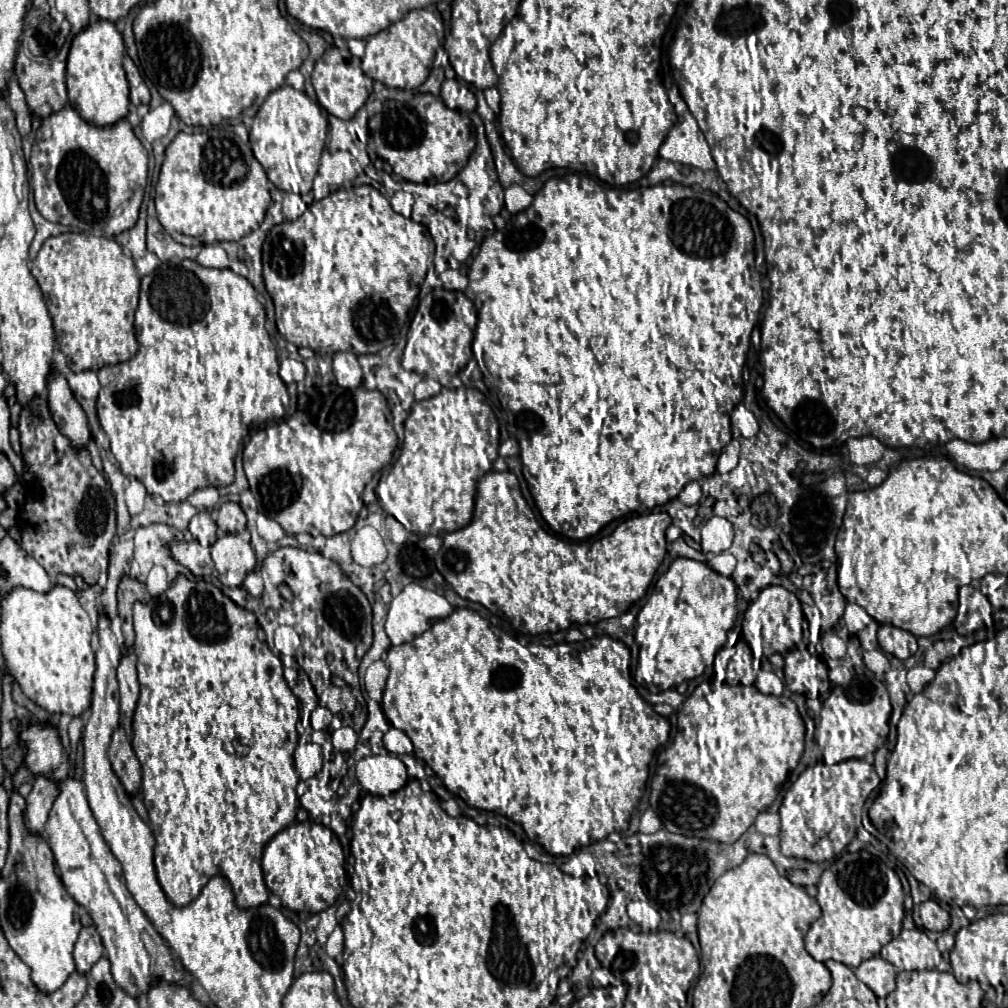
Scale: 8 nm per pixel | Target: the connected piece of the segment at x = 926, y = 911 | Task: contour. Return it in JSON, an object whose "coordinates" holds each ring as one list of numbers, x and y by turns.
{"coordinates":[[934,899,920,903,918,915,920,915,922,927,928,931,946,931,950,925,950,915]]}

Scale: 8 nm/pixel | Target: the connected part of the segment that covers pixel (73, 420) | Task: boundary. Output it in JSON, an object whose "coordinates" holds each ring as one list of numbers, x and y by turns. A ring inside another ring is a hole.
{"coordinates":[[52,371,52,377,48,377,48,407,58,429,72,441,72,445,86,447,90,439,86,413,60,371]]}

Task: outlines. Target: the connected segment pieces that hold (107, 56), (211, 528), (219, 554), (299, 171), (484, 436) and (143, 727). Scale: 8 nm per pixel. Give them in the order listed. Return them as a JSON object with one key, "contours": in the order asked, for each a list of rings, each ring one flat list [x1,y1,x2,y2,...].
{"contours":[[[92,19,92,23,74,37,68,67,66,67,66,85,70,105,84,117,84,121,92,121,92,125,112,125,112,121,120,121,120,117,128,115,128,81,122,69,124,57,124,41,114,23]],[[202,511,202,513,198,513,198,515,192,517,192,521,190,521,190,533,204,547,210,547,216,541,216,523,212,521,212,517,210,517,208,511]],[[232,533,212,545,212,561,220,573,220,583,226,587,240,587,244,577,256,567,256,555,250,543]],[[282,85,280,89,272,91,258,109,250,129,250,147,254,151,254,157,266,169,268,179,278,189,304,195,312,189,314,175,318,173,326,133,328,119,322,115,320,105,312,101,304,91]],[[475,388,442,389,436,397,414,403,404,423,404,432,400,457,376,488,382,509,416,535,442,535,462,529,472,521,476,481,492,469,493,461,498,457,499,423,492,409]],[[180,573,176,581,158,597,150,599,148,603,136,601,134,605,134,631,136,631,136,641,134,641,134,653,138,657,138,683,140,683,140,697,138,705,134,711,132,719,132,747,134,753,140,759,142,765,142,801,148,809,150,815,150,825,156,837,156,847,154,847,154,865,158,873,158,881,168,895,168,899,176,907,184,907,190,901,194,901,202,887,208,883,210,877,222,875,228,877,238,907,258,907,268,901,268,889,264,883,262,875,262,849,264,845,282,829,294,823,296,819,296,809,298,809,298,795,296,795,296,785,300,781,296,769,294,769,294,759,292,753,298,745,298,733,296,733,296,723,298,723,298,699,294,697,292,689,288,687,284,675,282,675,282,661,268,649,264,641,258,639,258,621,256,615,248,609,238,607,230,597,226,597,216,585,204,579,188,579]]]}

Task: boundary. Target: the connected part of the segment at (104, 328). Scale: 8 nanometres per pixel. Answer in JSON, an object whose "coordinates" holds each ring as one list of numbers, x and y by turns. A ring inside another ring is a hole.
{"coordinates":[[62,233,48,237,48,241,44,241,42,249,32,261,32,275,36,277,44,293,58,347,68,357,68,367,74,373,86,369,98,371,104,365,128,361,138,351,138,341,134,337,134,311,138,307,140,275,134,267,132,257,124,255,122,247,114,239,84,233]]}

